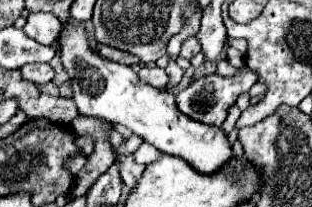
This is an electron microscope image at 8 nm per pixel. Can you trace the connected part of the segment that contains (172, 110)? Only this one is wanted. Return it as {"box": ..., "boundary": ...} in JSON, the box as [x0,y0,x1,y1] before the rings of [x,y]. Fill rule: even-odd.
{"box":[58,22,234,174],"boundary":[[[64,22],[64,30],[58,42],[62,64],[70,74],[74,102],[80,114],[96,116],[112,124],[122,124],[132,134],[138,134],[140,138],[144,138],[144,142],[158,148],[162,154],[172,154],[186,160],[200,174],[216,174],[234,158],[222,128],[188,120],[188,116],[184,116],[176,108],[172,92],[148,88],[138,80],[136,72],[130,66],[122,66],[96,56],[96,52],[92,52],[92,48],[88,46],[88,36],[82,26]]]}

